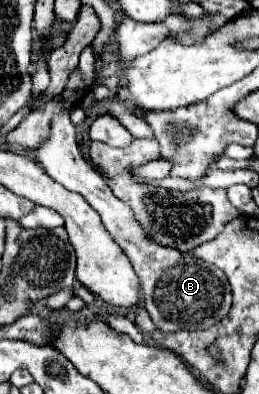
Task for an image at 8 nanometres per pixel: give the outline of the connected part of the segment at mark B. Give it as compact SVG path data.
M62 109L52 117L50 133L34 149L34 157L52 179L56 179L66 189L80 193L98 211L104 227L128 255L136 275L140 277L144 307L150 313L156 329L164 333L204 331L218 323L222 317L226 317L232 305L232 293L224 271L196 259L192 253L158 247L156 243L150 243L150 239L146 239L146 233L134 219L132 209L126 203L118 201L118 197L110 191L106 181L82 157L76 143L76 127L70 121L68 109Z

